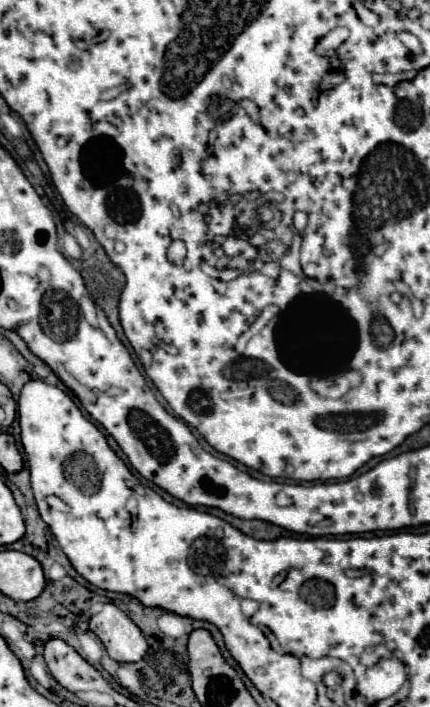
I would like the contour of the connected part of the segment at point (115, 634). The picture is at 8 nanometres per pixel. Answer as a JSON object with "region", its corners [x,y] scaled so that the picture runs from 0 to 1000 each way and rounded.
{"region":[[[249,853],[207,876],[207,890],[235,904],[253,929],[277,938],[323,935],[342,921],[342,907],[323,887],[263,853]]]}

